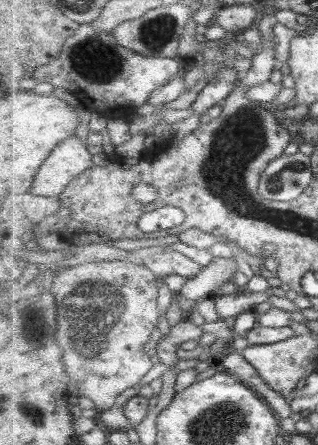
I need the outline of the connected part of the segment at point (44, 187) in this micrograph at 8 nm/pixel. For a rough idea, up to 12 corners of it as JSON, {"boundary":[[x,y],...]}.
{"boundary":[[65,140],[37,174],[33,194],[61,197],[93,164],[87,140]]}

